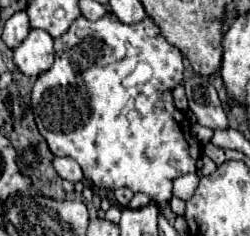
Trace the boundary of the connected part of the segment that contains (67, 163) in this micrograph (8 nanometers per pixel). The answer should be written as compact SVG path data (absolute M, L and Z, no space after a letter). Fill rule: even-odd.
M55 158L53 164L55 164L57 174L59 174L61 178L65 178L65 180L79 182L79 180L83 178L83 174L81 174L81 166L79 166L77 160L73 160L73 158Z

